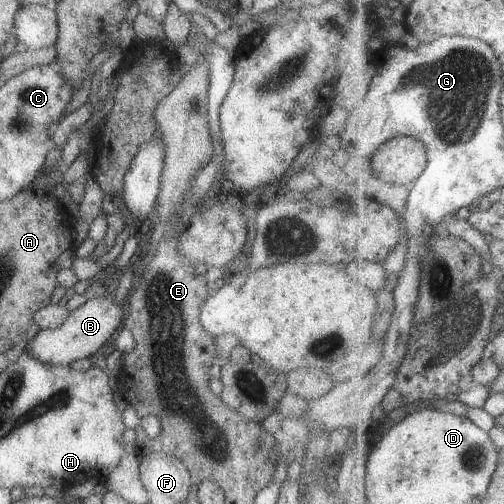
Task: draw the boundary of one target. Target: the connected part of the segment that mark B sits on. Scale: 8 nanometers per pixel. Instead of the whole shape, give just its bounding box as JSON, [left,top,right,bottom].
[24,292,125,366]

